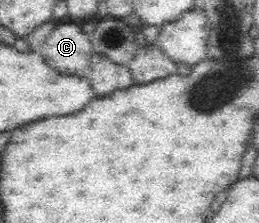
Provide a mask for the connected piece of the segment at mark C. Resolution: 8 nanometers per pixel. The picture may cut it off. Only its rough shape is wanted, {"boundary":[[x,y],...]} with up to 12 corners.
{"boundary":[[54,25],[39,52],[47,64],[87,76],[90,34]]}

